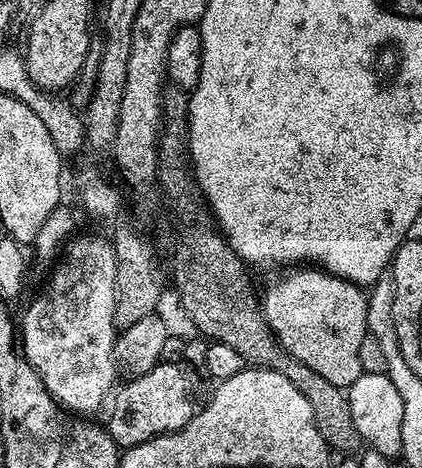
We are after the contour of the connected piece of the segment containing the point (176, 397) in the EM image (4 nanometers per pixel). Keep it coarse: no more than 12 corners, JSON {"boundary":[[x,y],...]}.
{"boundary":[[181,364],[127,380],[104,427],[119,450],[194,418]]}

